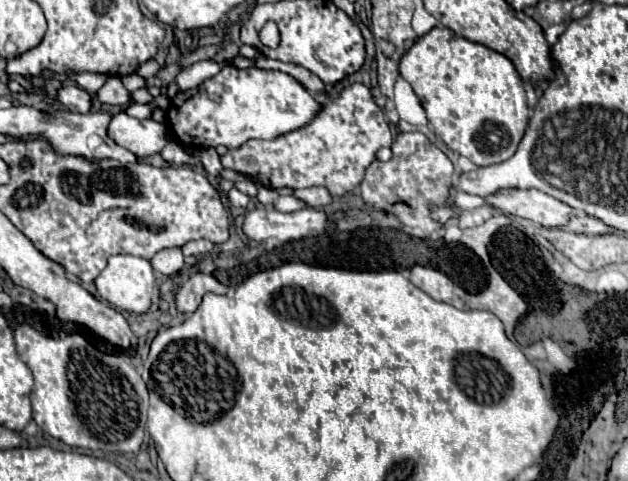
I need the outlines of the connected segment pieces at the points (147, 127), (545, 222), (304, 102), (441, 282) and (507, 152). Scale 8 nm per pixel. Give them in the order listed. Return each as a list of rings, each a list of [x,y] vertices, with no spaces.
[[[125,111],[117,113],[107,129],[107,135],[137,157],[157,155],[167,145],[167,129],[153,119],[135,119]]]
[[[501,189],[485,199],[503,213],[535,221],[547,229],[561,229],[575,215],[573,207],[539,189]]]
[[[225,65],[197,89],[179,91],[167,109],[165,125],[173,139],[185,149],[217,145],[237,149],[249,139],[275,139],[305,127],[319,107],[321,105],[307,93],[307,89],[287,73]]]
[[[415,265],[415,267],[411,267],[409,279],[411,279],[411,283],[415,287],[419,287],[421,291],[425,291],[435,301],[443,301],[443,303],[455,305],[459,309],[463,307],[461,299],[453,293],[453,281],[445,273],[441,273],[437,269],[431,269],[431,267]]]
[[[433,27],[429,33],[419,37],[409,51],[405,51],[399,63],[399,73],[413,87],[415,95],[419,97],[427,113],[429,123],[433,125],[435,133],[445,141],[449,149],[469,157],[479,167],[507,161],[515,153],[527,129],[529,109],[527,109],[523,81],[515,71],[513,63],[505,55],[485,45],[473,43],[465,37],[459,37],[447,27]]]

